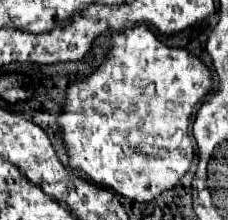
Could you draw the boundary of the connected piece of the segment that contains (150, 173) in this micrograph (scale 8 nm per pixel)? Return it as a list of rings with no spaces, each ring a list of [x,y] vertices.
[[[144,25],[140,27],[132,27],[132,29],[126,29],[118,35],[112,37],[112,51],[106,59],[106,63],[102,63],[90,77],[86,77],[84,81],[78,81],[74,83],[70,89],[68,89],[68,95],[66,95],[66,109],[62,113],[62,117],[58,119],[60,127],[64,129],[64,143],[68,147],[68,155],[70,155],[70,167],[72,169],[80,169],[84,171],[92,181],[100,183],[100,185],[106,185],[106,187],[112,187],[116,189],[120,195],[132,199],[132,201],[138,201],[138,203],[146,203],[150,199],[154,199],[156,195],[160,195],[162,191],[166,189],[172,189],[180,177],[188,171],[190,167],[190,161],[194,157],[194,147],[192,147],[192,141],[188,137],[188,123],[190,123],[190,115],[196,107],[196,103],[202,101],[202,97],[210,91],[212,87],[212,79],[210,79],[210,71],[208,67],[194,55],[190,55],[188,51],[184,49],[174,49],[174,47],[166,47],[162,45],[154,33],[150,29],[146,29]]]

